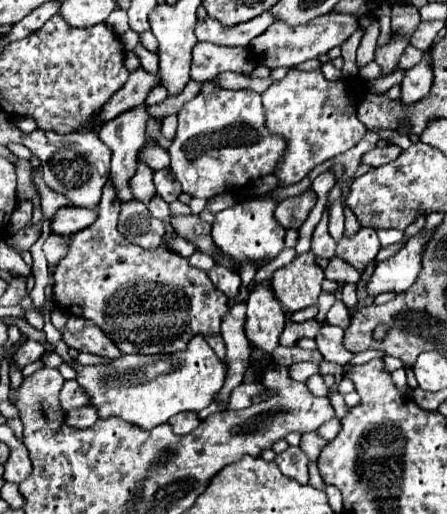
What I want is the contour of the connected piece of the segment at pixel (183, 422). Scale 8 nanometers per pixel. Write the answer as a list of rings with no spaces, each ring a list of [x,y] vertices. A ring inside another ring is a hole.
[[[188,411],[184,415],[174,415],[168,423],[172,425],[172,431],[176,435],[188,435],[188,433],[192,433],[200,425],[200,419],[198,419],[196,413],[190,413]]]

